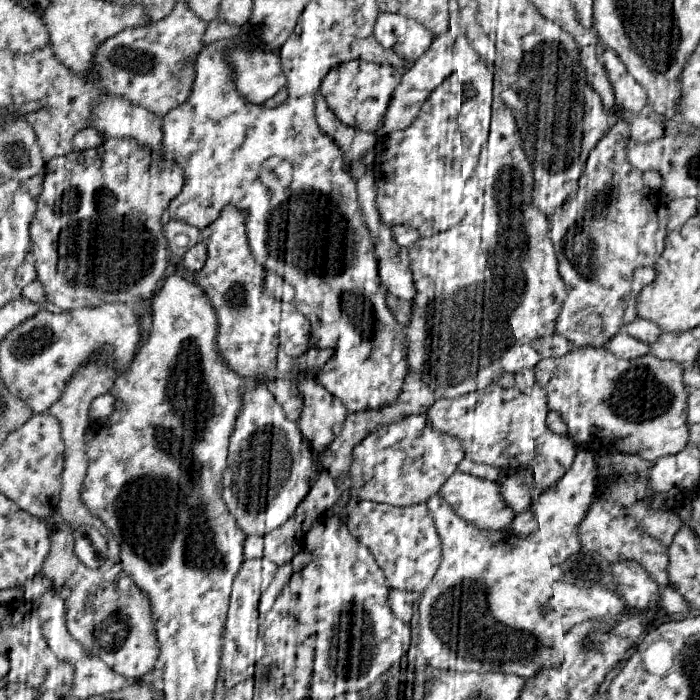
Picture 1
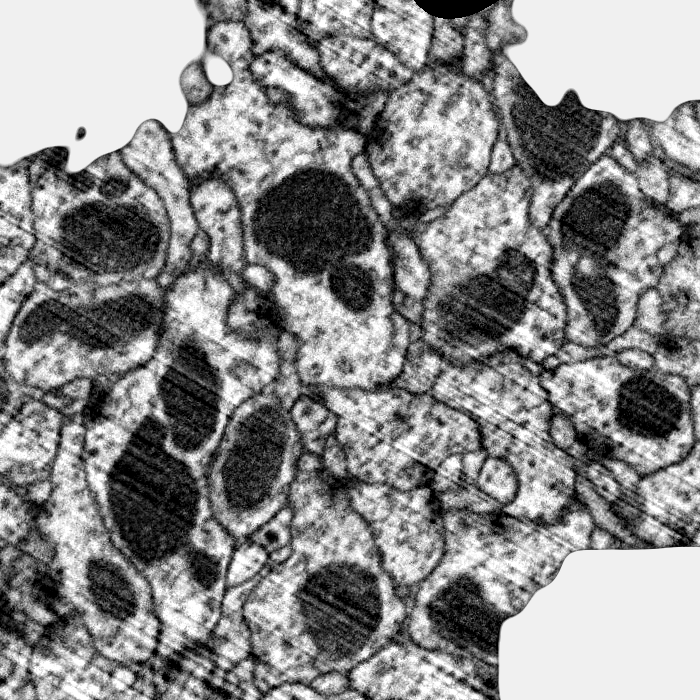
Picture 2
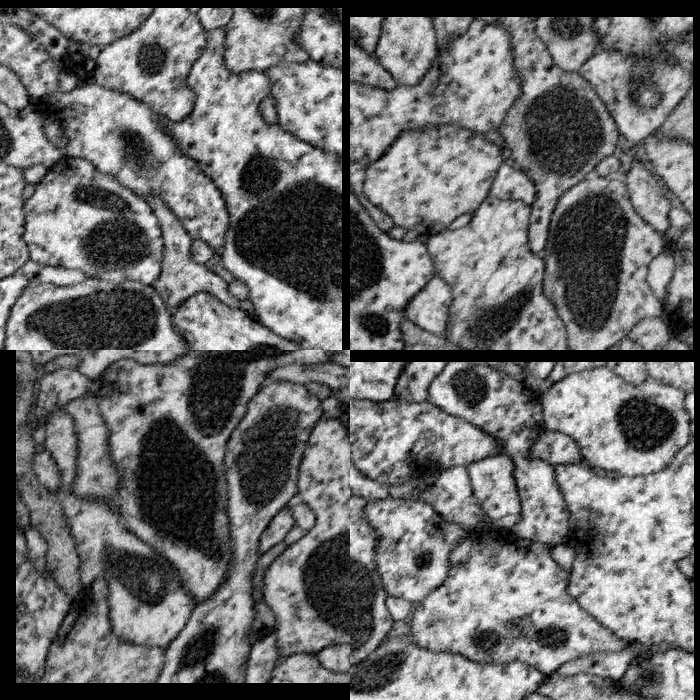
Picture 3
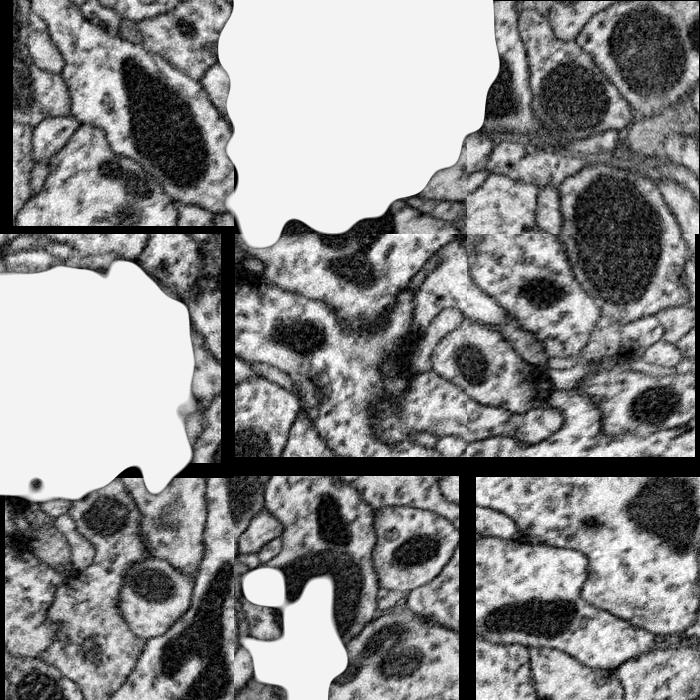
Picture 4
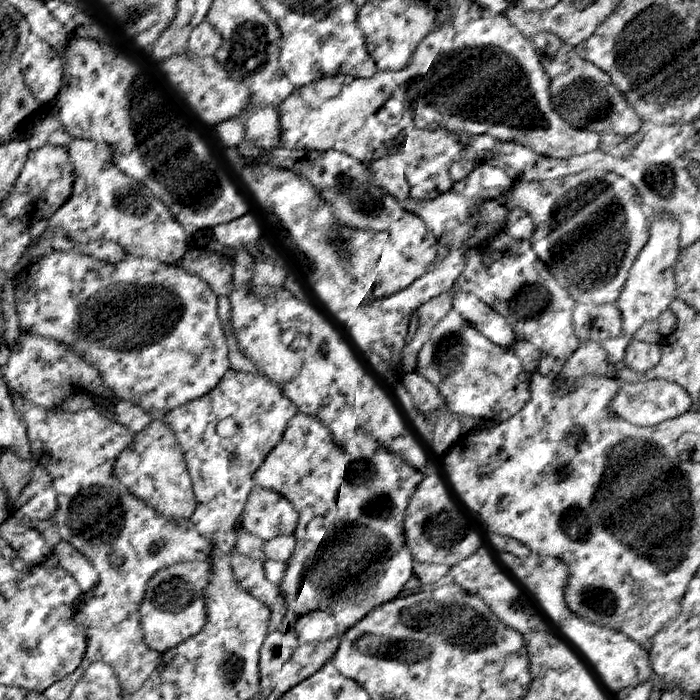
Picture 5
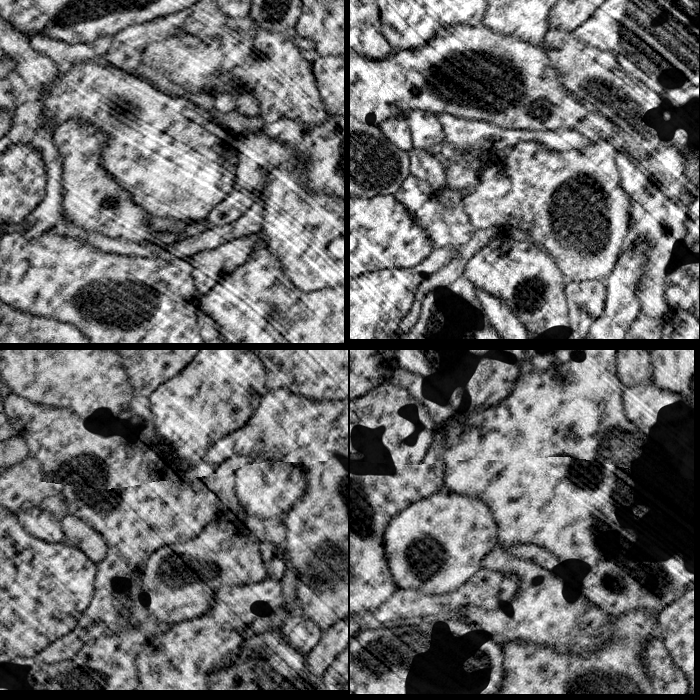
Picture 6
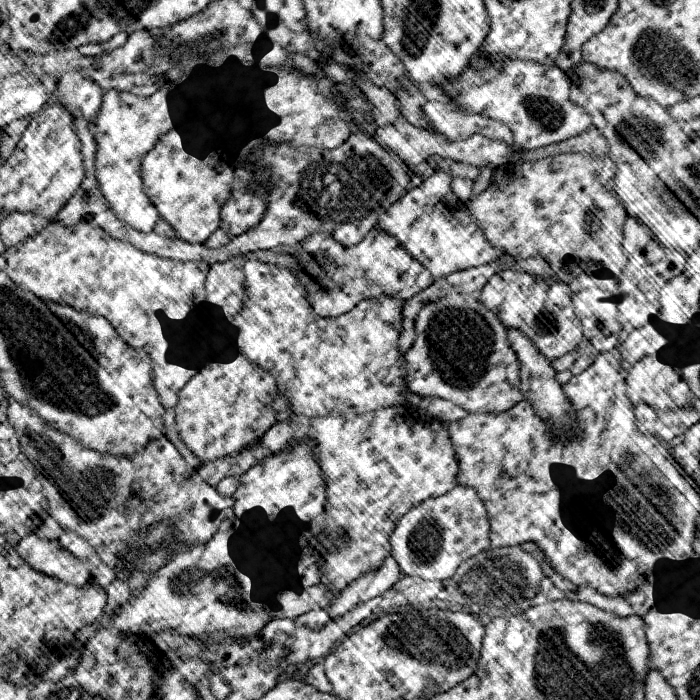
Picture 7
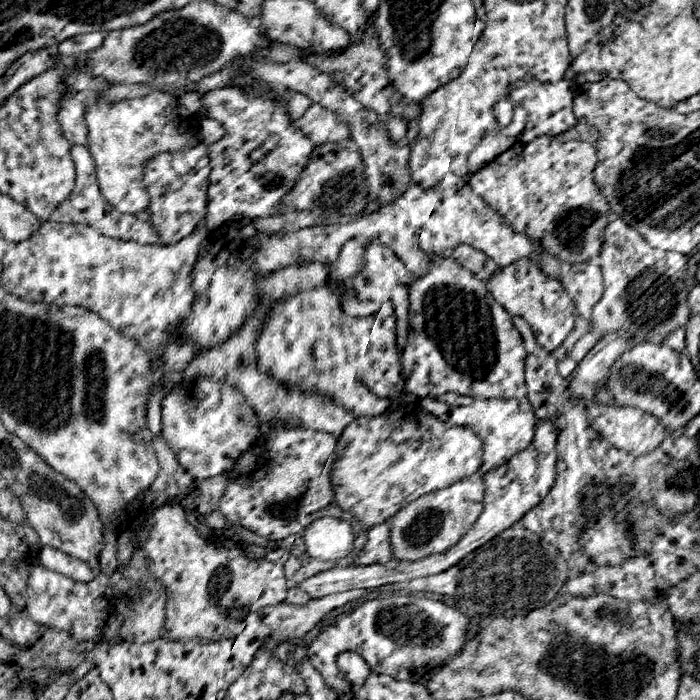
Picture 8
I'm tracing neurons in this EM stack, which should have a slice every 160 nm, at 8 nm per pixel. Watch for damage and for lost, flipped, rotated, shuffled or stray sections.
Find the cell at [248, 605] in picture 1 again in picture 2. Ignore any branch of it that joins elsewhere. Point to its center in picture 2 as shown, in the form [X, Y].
[250, 558]

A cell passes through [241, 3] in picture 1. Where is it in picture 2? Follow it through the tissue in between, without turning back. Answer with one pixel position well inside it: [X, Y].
[229, 4]

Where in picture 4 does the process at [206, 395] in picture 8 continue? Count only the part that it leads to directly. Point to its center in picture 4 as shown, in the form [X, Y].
[184, 684]

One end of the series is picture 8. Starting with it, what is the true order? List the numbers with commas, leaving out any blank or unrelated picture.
8, 7, 6, 5, 4, 3, 2, 1

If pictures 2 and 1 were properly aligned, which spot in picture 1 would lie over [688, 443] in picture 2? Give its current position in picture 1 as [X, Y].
[686, 429]

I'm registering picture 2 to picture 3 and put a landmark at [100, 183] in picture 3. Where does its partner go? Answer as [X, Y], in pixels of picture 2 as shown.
[110, 169]

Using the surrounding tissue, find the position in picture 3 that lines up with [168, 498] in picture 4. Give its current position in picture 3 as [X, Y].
[171, 468]

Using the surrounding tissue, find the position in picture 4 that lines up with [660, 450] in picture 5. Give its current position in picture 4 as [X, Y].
[663, 445]

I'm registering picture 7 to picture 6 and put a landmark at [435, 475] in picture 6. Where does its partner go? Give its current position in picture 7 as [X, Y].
[436, 477]

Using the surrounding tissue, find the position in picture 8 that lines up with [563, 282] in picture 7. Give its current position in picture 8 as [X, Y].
[559, 265]

